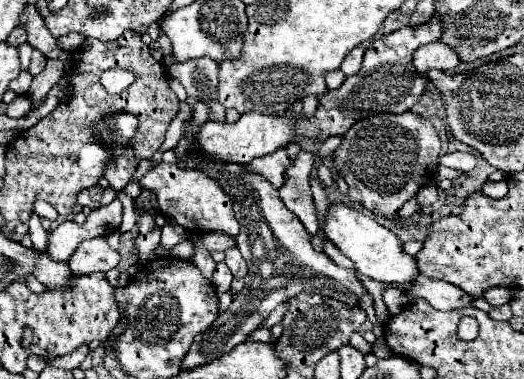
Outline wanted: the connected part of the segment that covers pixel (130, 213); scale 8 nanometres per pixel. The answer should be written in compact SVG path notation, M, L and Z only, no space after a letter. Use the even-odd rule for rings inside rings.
M125 191L117 193L117 199L123 203L123 223L119 231L129 231L137 223L137 209L135 209L135 199L131 199Z

